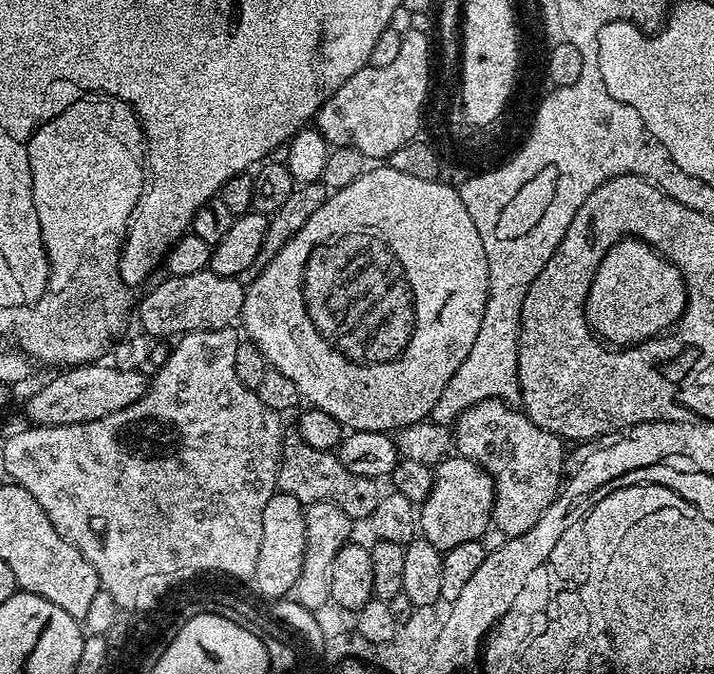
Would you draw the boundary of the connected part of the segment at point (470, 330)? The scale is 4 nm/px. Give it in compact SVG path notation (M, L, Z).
M389 166L369 167L345 188L333 191L326 203L318 206L318 210L314 210L314 214L306 218L306 226L302 226L302 230L298 230L298 234L294 234L294 238L290 238L290 242L286 242L286 246L282 246L282 250L274 254L270 266L255 273L251 277L252 285L247 285L242 313L243 335L256 344L258 350L262 350L271 367L286 374L286 378L290 378L294 386L298 386L301 397L308 400L311 407L326 410L326 414L330 414L330 418L334 418L345 429L391 433L427 421L438 398L442 398L442 390L446 390L446 382L450 382L458 366L466 362L466 354L470 354L474 338L478 338L488 301L486 250L482 246L478 226L474 226L474 218L470 218L470 210L466 210L459 191L442 183L439 179L427 181L412 178Z

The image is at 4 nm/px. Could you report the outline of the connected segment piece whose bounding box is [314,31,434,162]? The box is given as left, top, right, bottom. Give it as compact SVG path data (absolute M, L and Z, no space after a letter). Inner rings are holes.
M425 32L402 35L402 46L390 66L359 68L332 97L320 107L314 117L314 127L335 147L354 147L369 161L380 162L406 146L408 136L415 131L420 101L423 100L427 66L434 60L430 36Z

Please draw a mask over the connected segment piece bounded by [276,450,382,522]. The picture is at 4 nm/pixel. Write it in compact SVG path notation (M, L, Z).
M298 450L298 458L300 460L292 460L296 462L292 470L286 470L284 467L278 470L284 472L276 475L276 487L279 491L294 494L294 498L298 498L305 506L314 502L334 502L334 506L346 510L346 514L354 522L367 521L371 518L374 506L378 506L382 495L382 488L376 485L379 483L373 477L350 474L350 470L342 466L340 457L335 451L316 450L314 454L314 450Z

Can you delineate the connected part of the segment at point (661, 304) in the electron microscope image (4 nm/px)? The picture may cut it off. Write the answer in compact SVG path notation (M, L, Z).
M625 238L604 255L584 303L588 325L612 346L631 346L673 327L684 313L688 291L678 268L645 240Z

